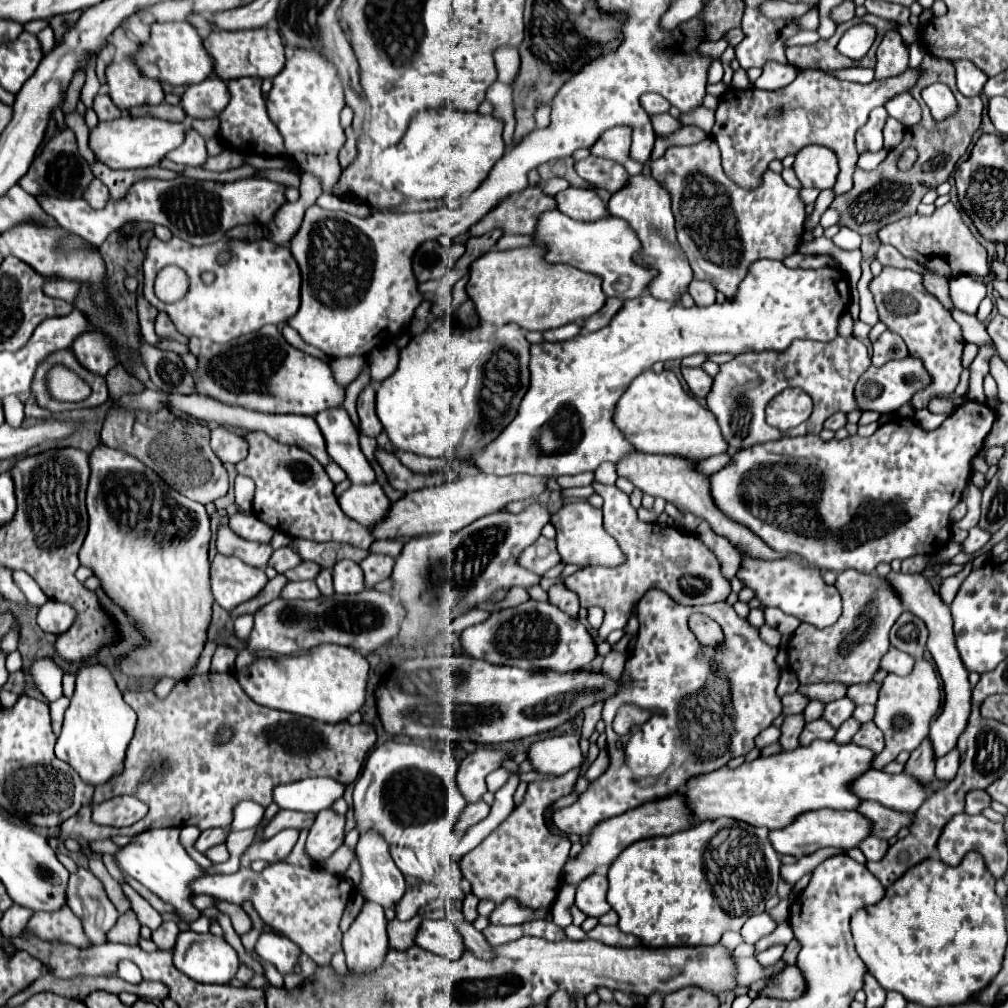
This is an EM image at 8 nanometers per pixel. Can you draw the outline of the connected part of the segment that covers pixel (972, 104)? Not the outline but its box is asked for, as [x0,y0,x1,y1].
[831,53,983,235]

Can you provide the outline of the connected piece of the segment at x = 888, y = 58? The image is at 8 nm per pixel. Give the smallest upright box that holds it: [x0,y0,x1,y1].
[875,31,909,79]

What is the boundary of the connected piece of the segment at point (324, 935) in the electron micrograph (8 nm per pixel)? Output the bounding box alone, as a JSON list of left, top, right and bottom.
[193,863,353,965]

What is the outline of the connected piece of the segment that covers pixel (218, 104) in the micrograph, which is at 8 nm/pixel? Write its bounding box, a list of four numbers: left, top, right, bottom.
[181,77,229,119]

